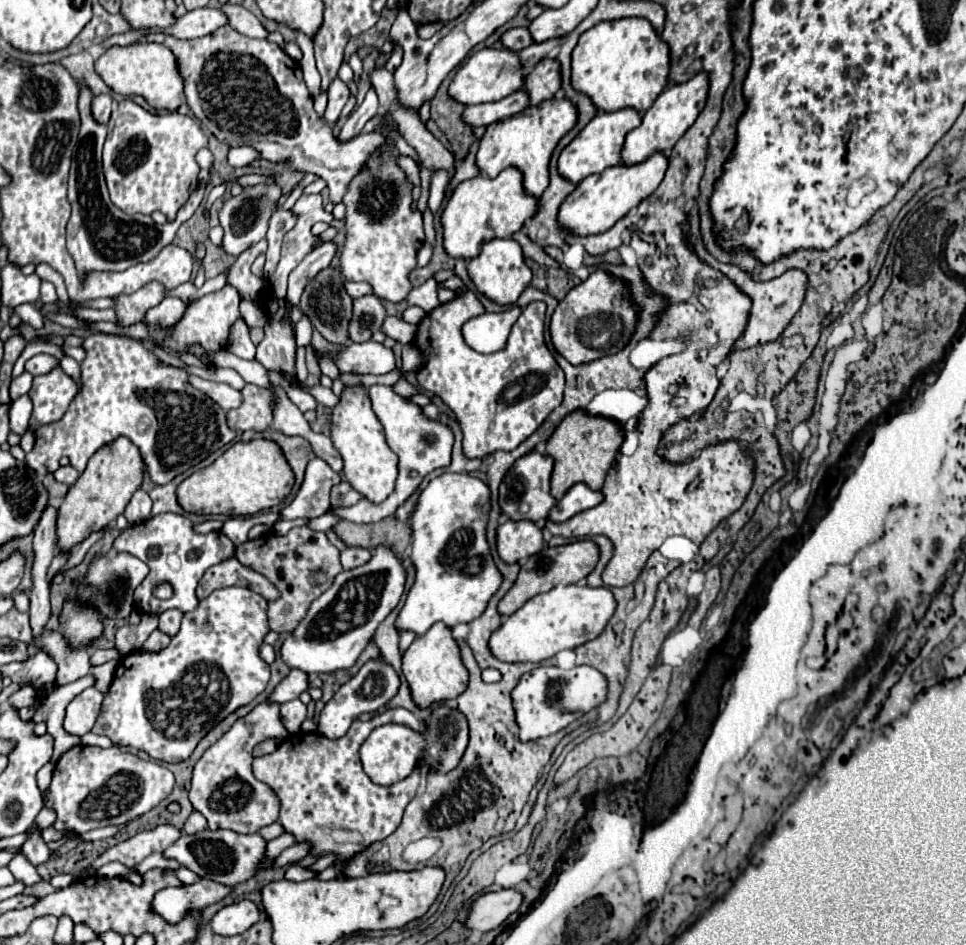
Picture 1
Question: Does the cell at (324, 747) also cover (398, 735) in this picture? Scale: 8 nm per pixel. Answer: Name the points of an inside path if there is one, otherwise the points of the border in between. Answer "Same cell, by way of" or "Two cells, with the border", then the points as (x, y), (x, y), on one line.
Two cells, with the border (372, 780), (364, 772), (359, 755), (360, 748), (366, 741), (366, 738), (376, 728), (386, 724), (403, 724), (421, 733), (426, 731), (426, 724)

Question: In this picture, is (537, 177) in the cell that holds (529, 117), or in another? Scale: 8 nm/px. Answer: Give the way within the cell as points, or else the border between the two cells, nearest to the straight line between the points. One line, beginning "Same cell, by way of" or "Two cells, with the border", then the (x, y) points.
Same cell, by way of (530, 129), (537, 163)

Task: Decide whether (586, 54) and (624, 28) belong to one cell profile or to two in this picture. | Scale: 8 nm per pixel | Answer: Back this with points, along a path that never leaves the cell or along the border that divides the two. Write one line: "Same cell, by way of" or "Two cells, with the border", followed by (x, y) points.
Same cell, by way of (604, 37)

